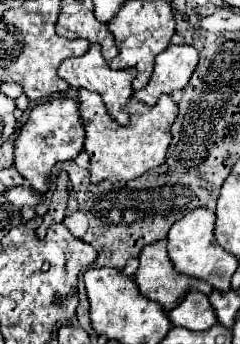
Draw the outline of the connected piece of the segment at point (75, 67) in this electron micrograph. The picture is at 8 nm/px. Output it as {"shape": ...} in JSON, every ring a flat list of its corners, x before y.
{"shape":[[91,44,91,48,89,48,87,54,79,56,79,58,69,58,69,60,65,60,65,62,59,66,59,76,61,76,63,80,67,80,69,86,73,86,73,88,87,88,89,92,97,92,97,94,103,98,103,102,105,102,111,118,113,118,117,124,125,126,125,124,129,122,129,116,125,114,125,104,129,102,129,98,131,98,131,94,133,94,131,82,133,82,133,78,137,76,137,70,135,70,135,68,129,68,129,70,113,70,113,68,109,68,109,64,107,64,107,62,103,60,103,56,101,56,99,46,97,46,97,44]]}

